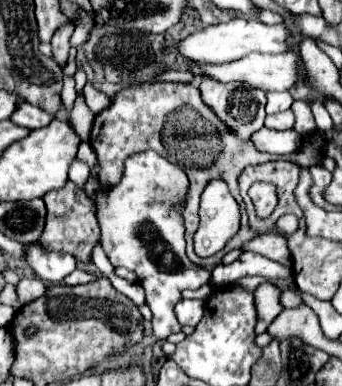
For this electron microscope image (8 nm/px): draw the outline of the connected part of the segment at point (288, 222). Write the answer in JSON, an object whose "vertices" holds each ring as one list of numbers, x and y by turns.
{"vertices":[[283,215,277,222,277,228,283,232,283,234,291,234,297,230,297,217,294,215]]}

